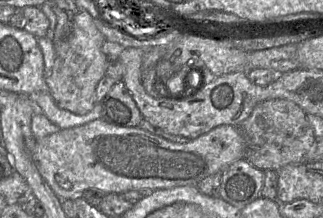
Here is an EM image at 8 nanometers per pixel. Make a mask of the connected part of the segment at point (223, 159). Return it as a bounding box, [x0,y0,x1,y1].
[33,119,245,200]

